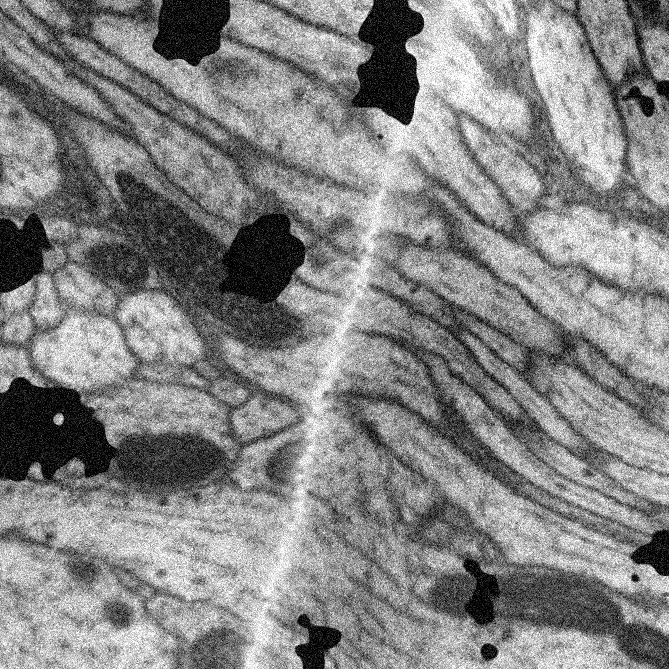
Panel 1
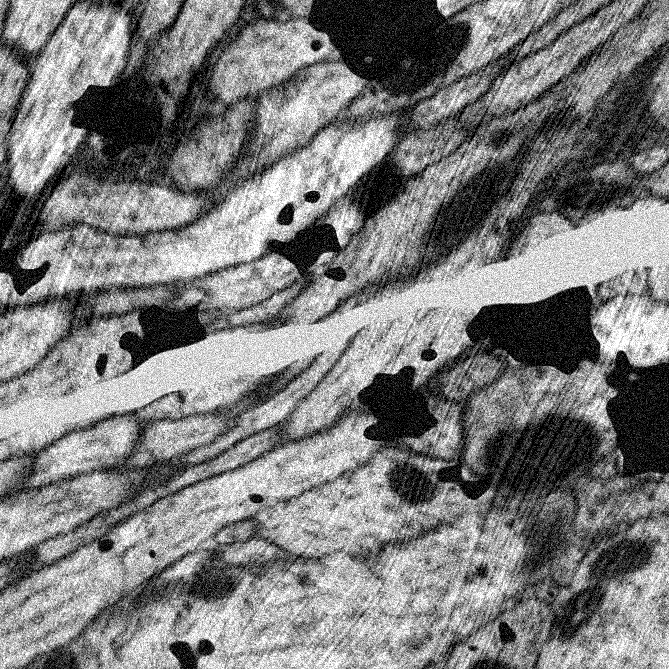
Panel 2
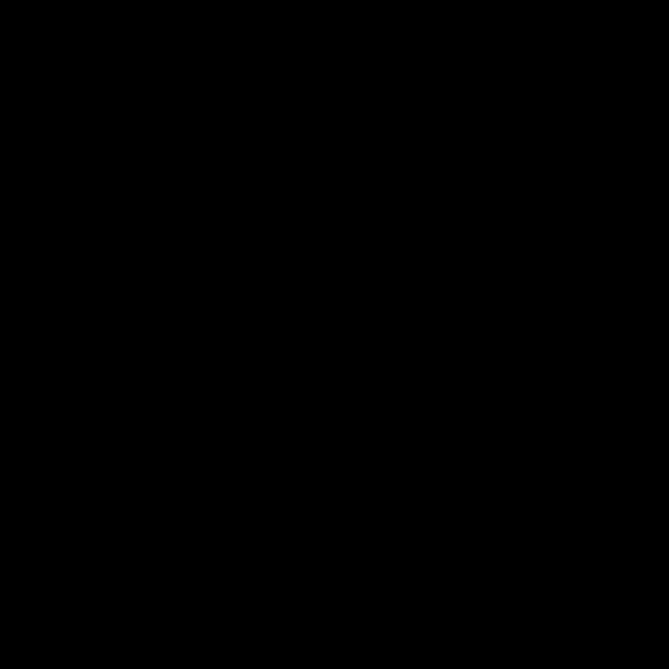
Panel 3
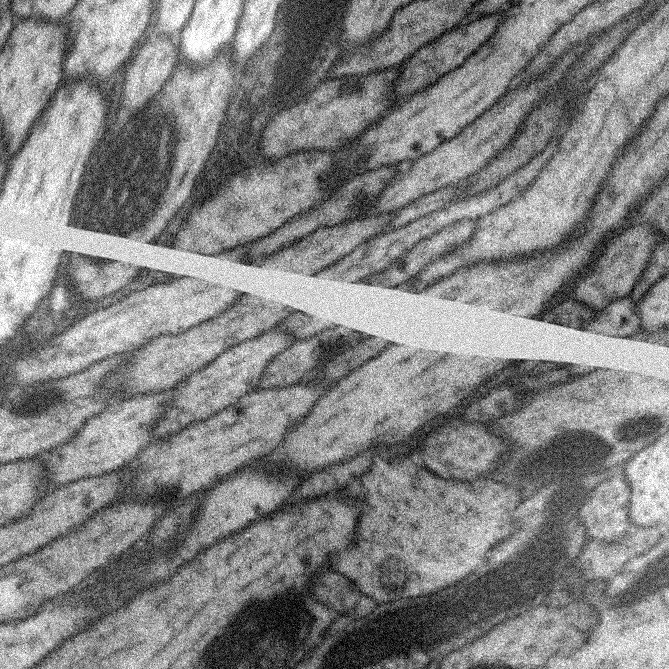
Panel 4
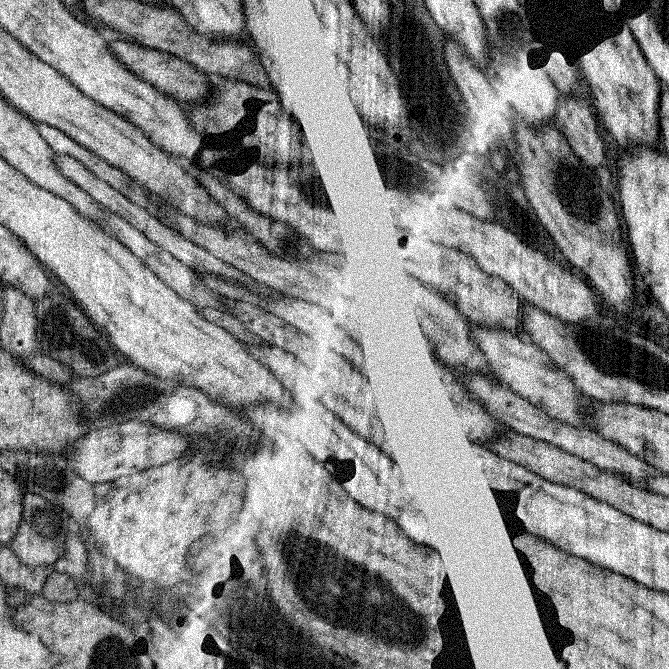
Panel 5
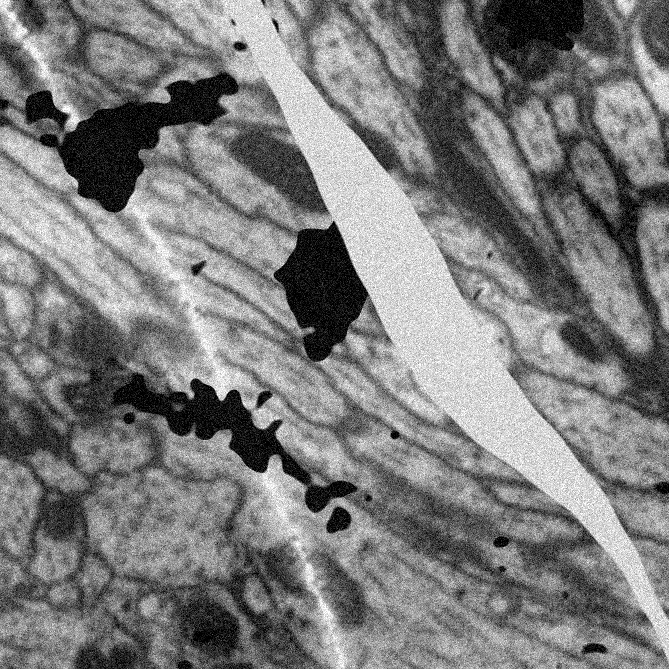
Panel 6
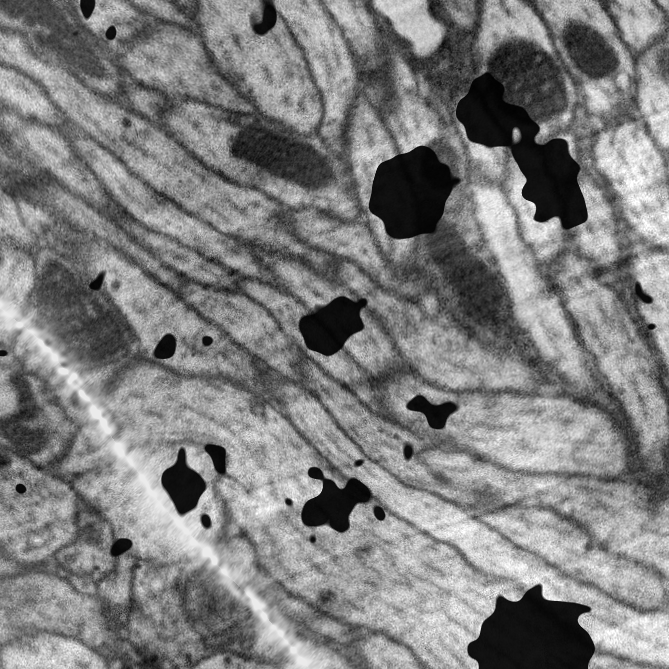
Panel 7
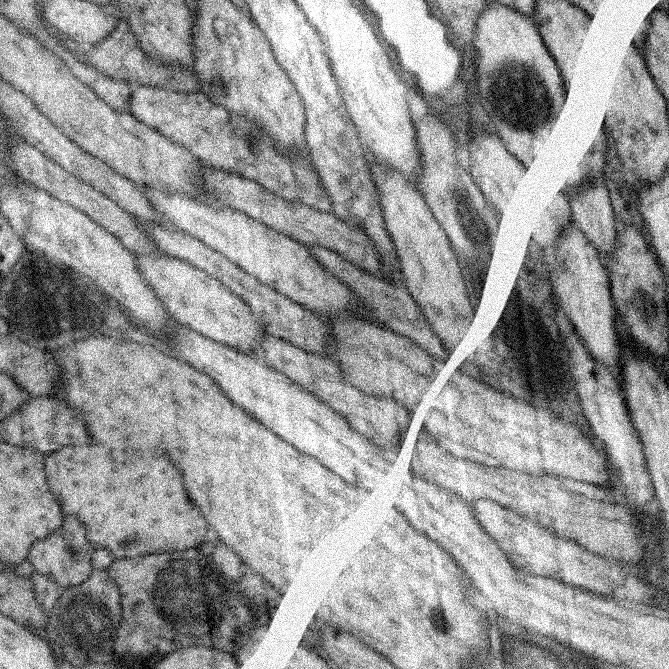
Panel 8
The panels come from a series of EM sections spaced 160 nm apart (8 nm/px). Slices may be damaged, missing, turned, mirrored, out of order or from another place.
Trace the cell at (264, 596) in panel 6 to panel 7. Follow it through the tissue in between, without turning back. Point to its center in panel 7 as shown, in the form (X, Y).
(240, 557)

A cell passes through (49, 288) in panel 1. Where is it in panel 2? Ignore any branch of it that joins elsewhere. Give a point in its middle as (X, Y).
(664, 272)

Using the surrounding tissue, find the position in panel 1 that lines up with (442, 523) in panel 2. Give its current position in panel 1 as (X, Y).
(248, 499)

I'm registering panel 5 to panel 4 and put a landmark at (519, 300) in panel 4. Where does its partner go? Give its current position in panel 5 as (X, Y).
(132, 326)

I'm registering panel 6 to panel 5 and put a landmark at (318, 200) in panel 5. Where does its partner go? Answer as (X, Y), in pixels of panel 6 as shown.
(306, 187)

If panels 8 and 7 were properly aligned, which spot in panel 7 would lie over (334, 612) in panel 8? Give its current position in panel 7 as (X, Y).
(309, 580)

